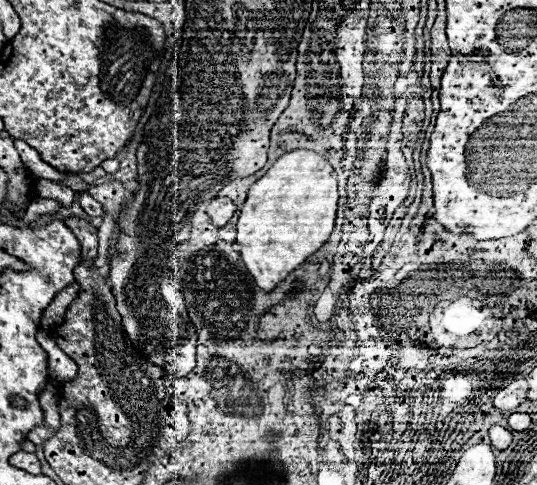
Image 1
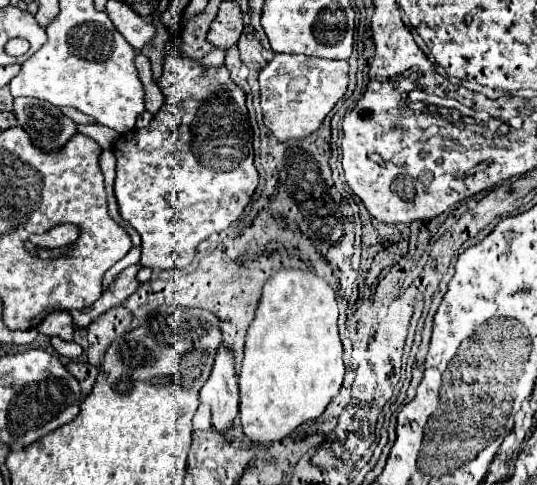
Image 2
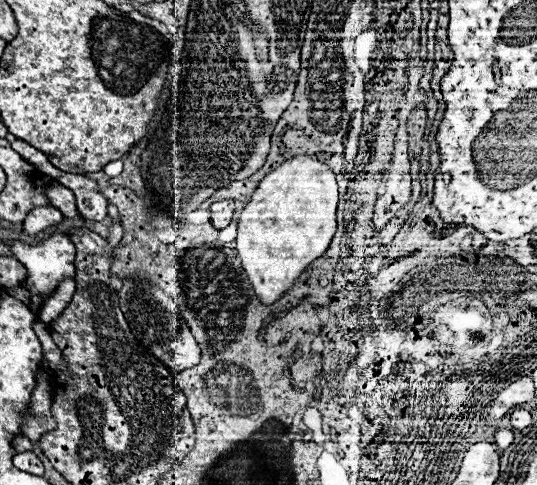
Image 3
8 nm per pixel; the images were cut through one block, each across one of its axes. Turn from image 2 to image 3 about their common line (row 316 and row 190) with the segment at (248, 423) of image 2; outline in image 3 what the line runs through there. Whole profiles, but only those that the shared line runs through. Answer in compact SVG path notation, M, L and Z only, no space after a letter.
M310 156L282 162L258 184L238 218L236 250L262 304L274 304L296 276L326 252L336 232L336 204L336 174Z

